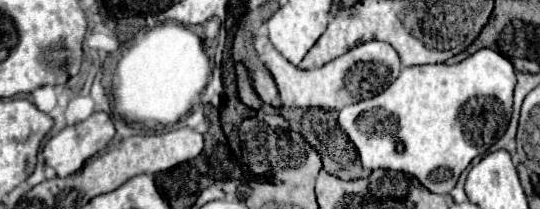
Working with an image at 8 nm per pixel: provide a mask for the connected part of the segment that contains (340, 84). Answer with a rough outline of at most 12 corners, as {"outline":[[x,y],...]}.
{"outline":[[255,34],[283,106],[341,110],[383,92],[401,72],[371,40],[317,70],[287,62]]}

